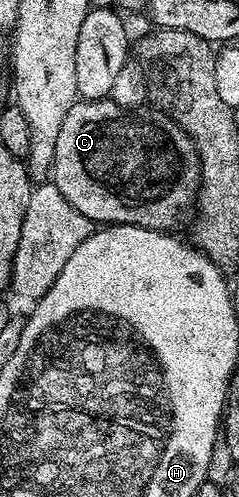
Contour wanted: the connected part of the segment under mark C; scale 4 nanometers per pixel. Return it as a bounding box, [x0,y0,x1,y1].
[51,98,201,232]

